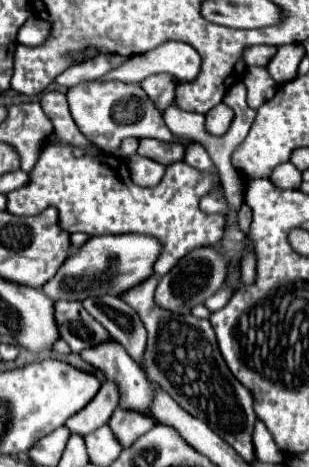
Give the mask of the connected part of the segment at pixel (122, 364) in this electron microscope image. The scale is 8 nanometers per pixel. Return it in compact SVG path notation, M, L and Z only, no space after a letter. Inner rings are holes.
M108 339L84 349L80 355L120 385L122 409L140 409L142 413L150 413L150 383L146 381L144 371L128 357L128 353L124 353L124 347L118 341Z

